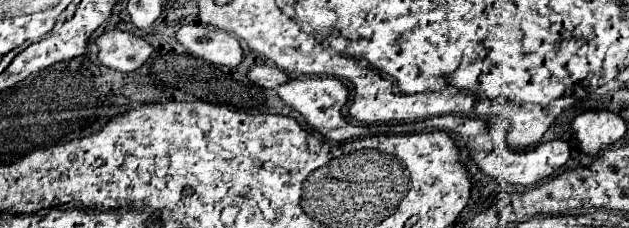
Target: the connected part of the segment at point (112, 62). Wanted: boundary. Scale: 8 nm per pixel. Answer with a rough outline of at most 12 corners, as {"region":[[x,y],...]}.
{"region":[[120,30],[96,38],[98,60],[120,72],[152,54],[146,40]]}

